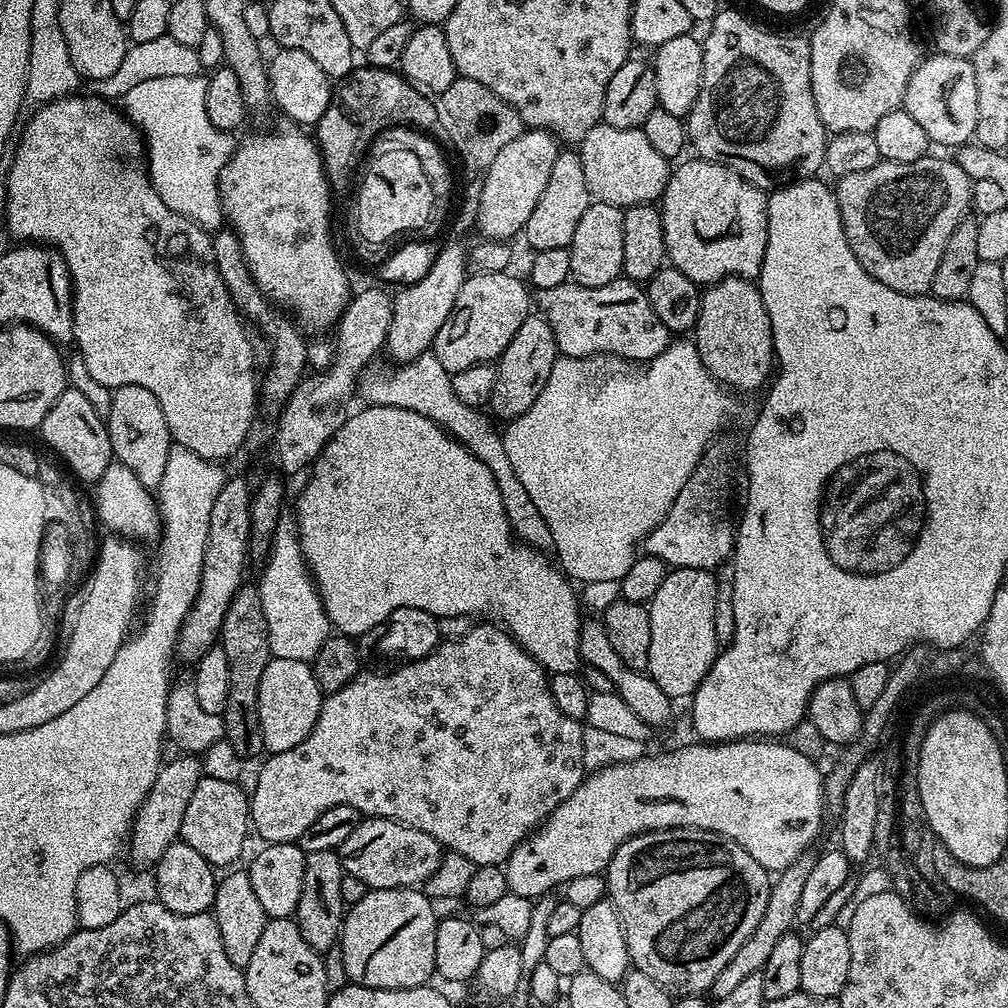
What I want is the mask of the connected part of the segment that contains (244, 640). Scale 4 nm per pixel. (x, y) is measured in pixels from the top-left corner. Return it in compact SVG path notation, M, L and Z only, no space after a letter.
M241 586L234 594L220 627L218 641L219 647L226 650L226 659L230 661L230 694L226 697L226 710L222 717L222 736L230 742L230 746L234 746L241 758L265 751L262 726L258 722L258 682L262 682L262 670L266 670L270 659L266 600L261 589L259 592L256 588L248 587Z

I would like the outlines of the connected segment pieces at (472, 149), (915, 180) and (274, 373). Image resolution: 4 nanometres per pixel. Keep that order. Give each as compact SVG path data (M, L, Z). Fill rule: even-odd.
M457 75L456 80L450 82L450 86L446 90L442 90L440 96L435 97L435 101L438 110L438 122L442 122L444 136L456 147L461 162L468 168L486 170L490 166L490 162L494 162L497 154L508 143L514 142L514 138L518 138L526 128L524 121L521 120L518 114L518 110L514 110L514 106L510 106L502 98L498 98L498 94L494 94L494 90L482 86L482 82L474 82L474 78Z
M924 156L918 162L890 162L881 160L878 166L870 166L870 170L861 170L859 174L846 174L835 181L834 191L838 210L842 214L842 226L846 230L846 242L850 242L850 250L854 250L854 258L862 262L864 272L870 274L882 286L890 286L890 290L898 290L907 296L922 296L932 291L934 273L938 270L938 262L942 262L942 250L946 250L946 242L950 242L950 236L954 234L956 227L969 215L972 208L972 181L958 166L955 159L949 158L939 161L929 156Z
M248 268L244 272L224 272L220 277L234 302L236 311L247 317L249 321L252 319L266 335L272 336L272 365L269 366L268 373L265 376L263 373L258 380L258 408L263 415L265 412L266 415L272 416L271 418L279 417L280 409L292 397L292 391L305 375L308 344L300 337L302 332L295 319L284 315L277 305L264 295L264 291L254 282Z

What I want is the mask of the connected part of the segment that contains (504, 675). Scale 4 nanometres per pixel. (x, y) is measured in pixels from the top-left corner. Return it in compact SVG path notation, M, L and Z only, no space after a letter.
M487 622L488 624L480 624L477 628L472 628L465 634L461 640L445 639L430 654L426 654L420 660L409 660L401 663L401 668L396 668L393 672L368 672L361 671L360 675L349 680L348 683L341 686L336 692L330 692L325 695L324 701L320 704L320 713L318 714L318 722L314 722L314 730L310 730L310 734L302 742L298 742L298 746L294 746L294 750L282 750L281 752L273 752L267 758L268 761L260 768L260 773L256 776L256 785L250 788L250 824L256 832L261 836L261 841L269 844L291 844L299 841L302 834L306 834L310 822L314 822L314 818L318 818L318 814L322 814L322 810L330 810L330 806L354 806L365 817L371 818L380 816L384 820L396 820L400 824L410 826L414 830L418 830L422 834L430 834L430 838L434 838L449 852L457 852L458 854L466 854L466 858L470 858L470 862L474 862L477 866L482 864L498 864L503 865L507 861L508 856L516 849L525 838L531 836L541 824L547 820L550 813L555 808L562 806L562 802L566 802L566 798L570 798L570 794L574 794L574 790L578 790L578 786L584 780L586 769L583 764L583 727L581 721L574 718L566 718L566 714L562 714L562 710L558 710L558 702L554 702L554 694L552 693L552 685L550 683L549 673L536 659L533 658L518 641L515 640L499 623Z

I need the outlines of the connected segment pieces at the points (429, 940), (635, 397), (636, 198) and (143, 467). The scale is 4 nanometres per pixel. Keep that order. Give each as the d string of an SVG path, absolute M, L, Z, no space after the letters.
M419 887L410 888L374 888L368 890L364 897L354 905L347 909L344 918L344 927L340 929L340 938L338 943L342 950L342 960L345 963L346 974L349 981L353 984L361 984L367 988L418 988L429 983L428 979L433 979L436 971L436 963L434 962L434 938L436 937L436 925L438 923L438 915L434 909L433 901L425 896Z
M684 338L677 340L680 340L677 344L676 341L669 343L668 349L665 350L665 352L658 354L654 359L647 361L647 363L643 366L637 366L635 363L627 360L621 360L618 356L609 356L607 354L603 356L587 356L585 360L582 358L574 358L573 356L560 356L554 362L554 370L550 370L550 378L546 378L546 386L542 386L542 394L538 394L538 398L534 398L534 406L530 406L530 410L526 410L526 414L522 414L518 417L520 424L524 424L524 468L520 468L520 477L518 477L518 479L522 482L523 488L528 494L530 494L530 497L536 500L537 508L539 513L542 514L542 518L548 521L550 534L552 535L551 547L554 551L556 550L557 557L555 556L555 559L558 561L559 567L562 569L564 575L571 578L573 581L579 582L579 580L581 580L582 583L587 584L584 588L584 592L582 588L582 602L587 609L589 607L592 611L594 611L591 612L594 614L602 614L610 607L610 605L621 597L619 581L626 574L626 570L630 570L630 566L634 563L634 561L636 561L638 545L646 539L662 521L664 521L665 514L674 506L674 502L678 498L678 494L682 490L682 486L686 486L686 482L690 478L690 474L698 466L698 462L702 458L702 454L707 450L709 444L712 443L717 433L719 433L716 431L723 426L724 419L728 416L728 396L730 397L729 389L718 383L717 380L708 373L706 366L702 366L702 358L698 354L695 343L688 341L687 344L687 342L684 341L687 339Z
M603 122L594 126L590 134L581 140L578 151L582 158L582 170L586 173L586 186L593 201L601 200L610 206L620 209L633 208L639 204L650 204L659 201L664 195L670 175L670 162L646 138L643 128L615 128Z
M122 386L113 388L110 412L106 419L113 457L126 466L150 490L159 489L162 474L166 471L166 458L174 443L166 426L166 414L158 406L158 398L146 390L146 386Z

